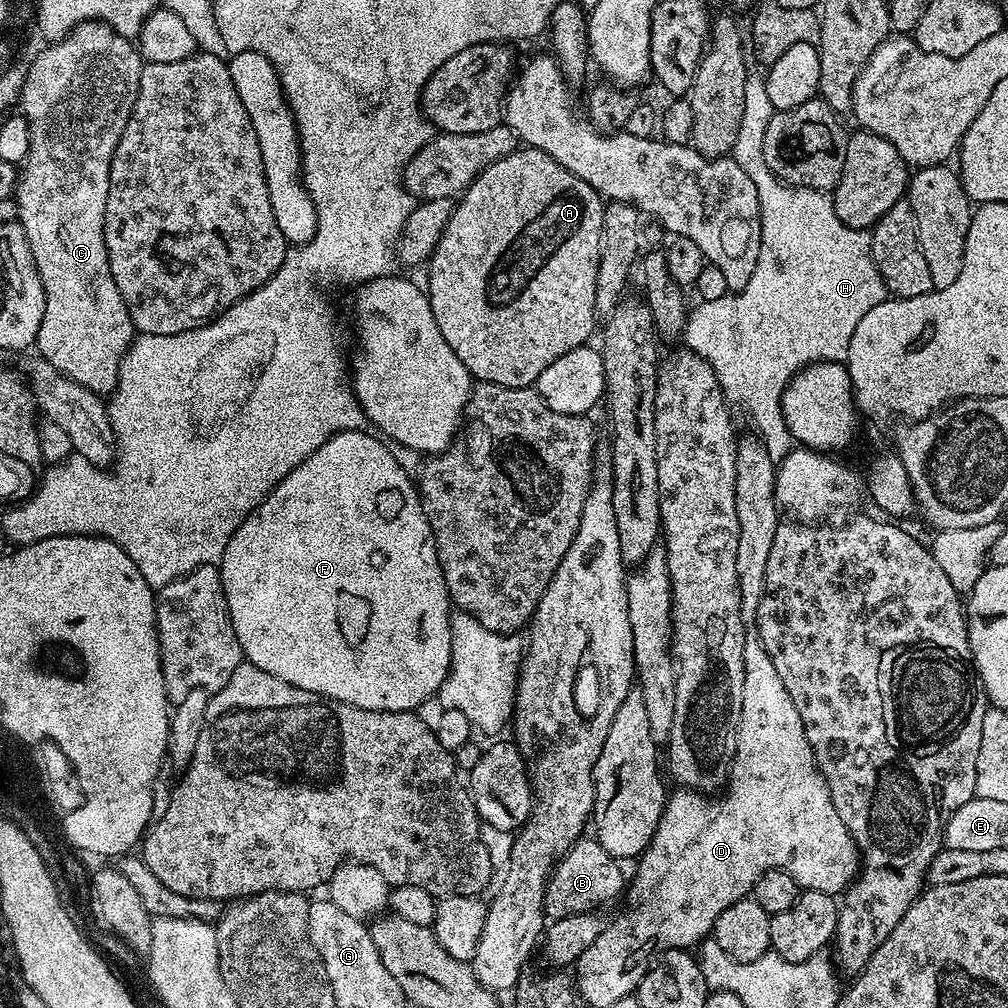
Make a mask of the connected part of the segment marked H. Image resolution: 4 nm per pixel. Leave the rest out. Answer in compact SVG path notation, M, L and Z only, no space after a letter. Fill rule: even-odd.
M749 70L746 74L746 92L743 95L743 115L742 124L738 129L737 141L731 150L731 159L738 162L738 166L742 166L742 170L746 170L746 174L750 174L750 182L754 182L754 190L758 190L758 206L760 207L760 249L758 250L758 262L754 266L754 274L750 274L750 282L746 282L746 286L739 289L735 294L729 294L722 298L714 298L713 300L700 300L697 308L694 307L689 311L688 318L682 333L683 339L688 339L687 347L698 353L705 362L712 367L712 370L720 388L724 391L724 399L729 405L741 408L748 415L748 420L752 423L755 435L764 443L766 450L770 454L770 458L774 461L781 461L794 447L794 441L786 422L782 418L782 406L780 399L786 390L786 386L792 381L800 369L808 364L817 364L825 360L826 362L844 362L848 358L848 347L850 346L850 338L854 338L854 330L858 327L858 322L862 322L864 315L870 310L874 310L874 306L878 306L886 298L886 289L882 278L878 274L878 270L874 266L874 258L872 257L872 238L865 229L851 228L842 222L842 218L838 218L838 214L832 205L832 197L828 192L819 192L813 188L793 188L791 184L786 184L778 179L770 170L770 166L766 166L766 154L764 153L764 143L766 142L766 126L770 122L774 111L770 102L770 94L766 94L766 82L761 73L756 70Z

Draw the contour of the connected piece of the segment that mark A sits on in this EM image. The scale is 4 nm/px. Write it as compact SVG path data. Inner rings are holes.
M527 146L517 147L506 158L486 166L455 201L452 217L426 264L426 291L442 338L477 381L533 387L538 374L554 358L591 341L588 339L598 323L594 290L598 286L604 205L600 193L582 178L570 174L550 154Z

